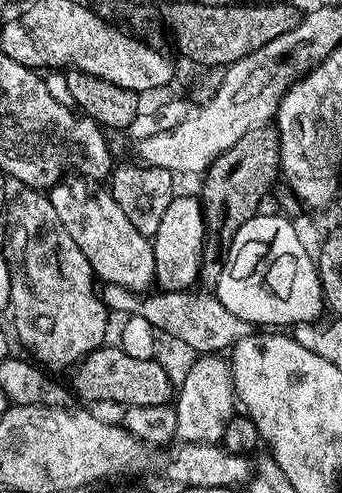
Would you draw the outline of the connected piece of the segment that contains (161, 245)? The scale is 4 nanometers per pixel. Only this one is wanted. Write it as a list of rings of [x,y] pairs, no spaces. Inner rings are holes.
[[[190,194],[174,196],[151,242],[155,253],[156,286],[162,292],[190,290],[198,282],[205,242],[205,221],[200,200]]]

